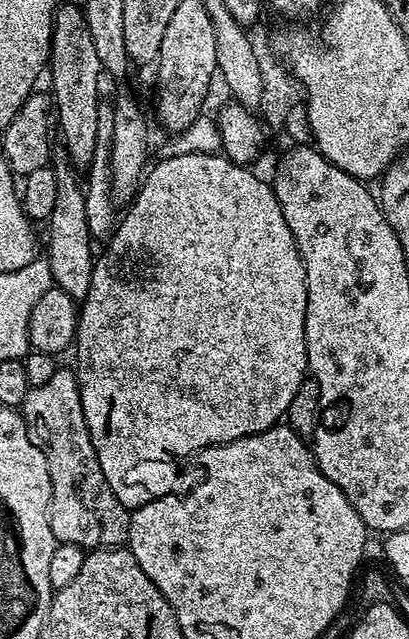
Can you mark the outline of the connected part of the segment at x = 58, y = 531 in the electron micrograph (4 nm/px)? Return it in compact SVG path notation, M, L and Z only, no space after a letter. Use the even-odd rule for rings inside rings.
M59 368L45 384L31 386L24 396L20 413L28 440L44 452L48 476L52 480L50 523L54 541L76 544L87 552L103 548L122 548L130 540L131 511L121 506L104 480L104 468L96 456L73 369Z

